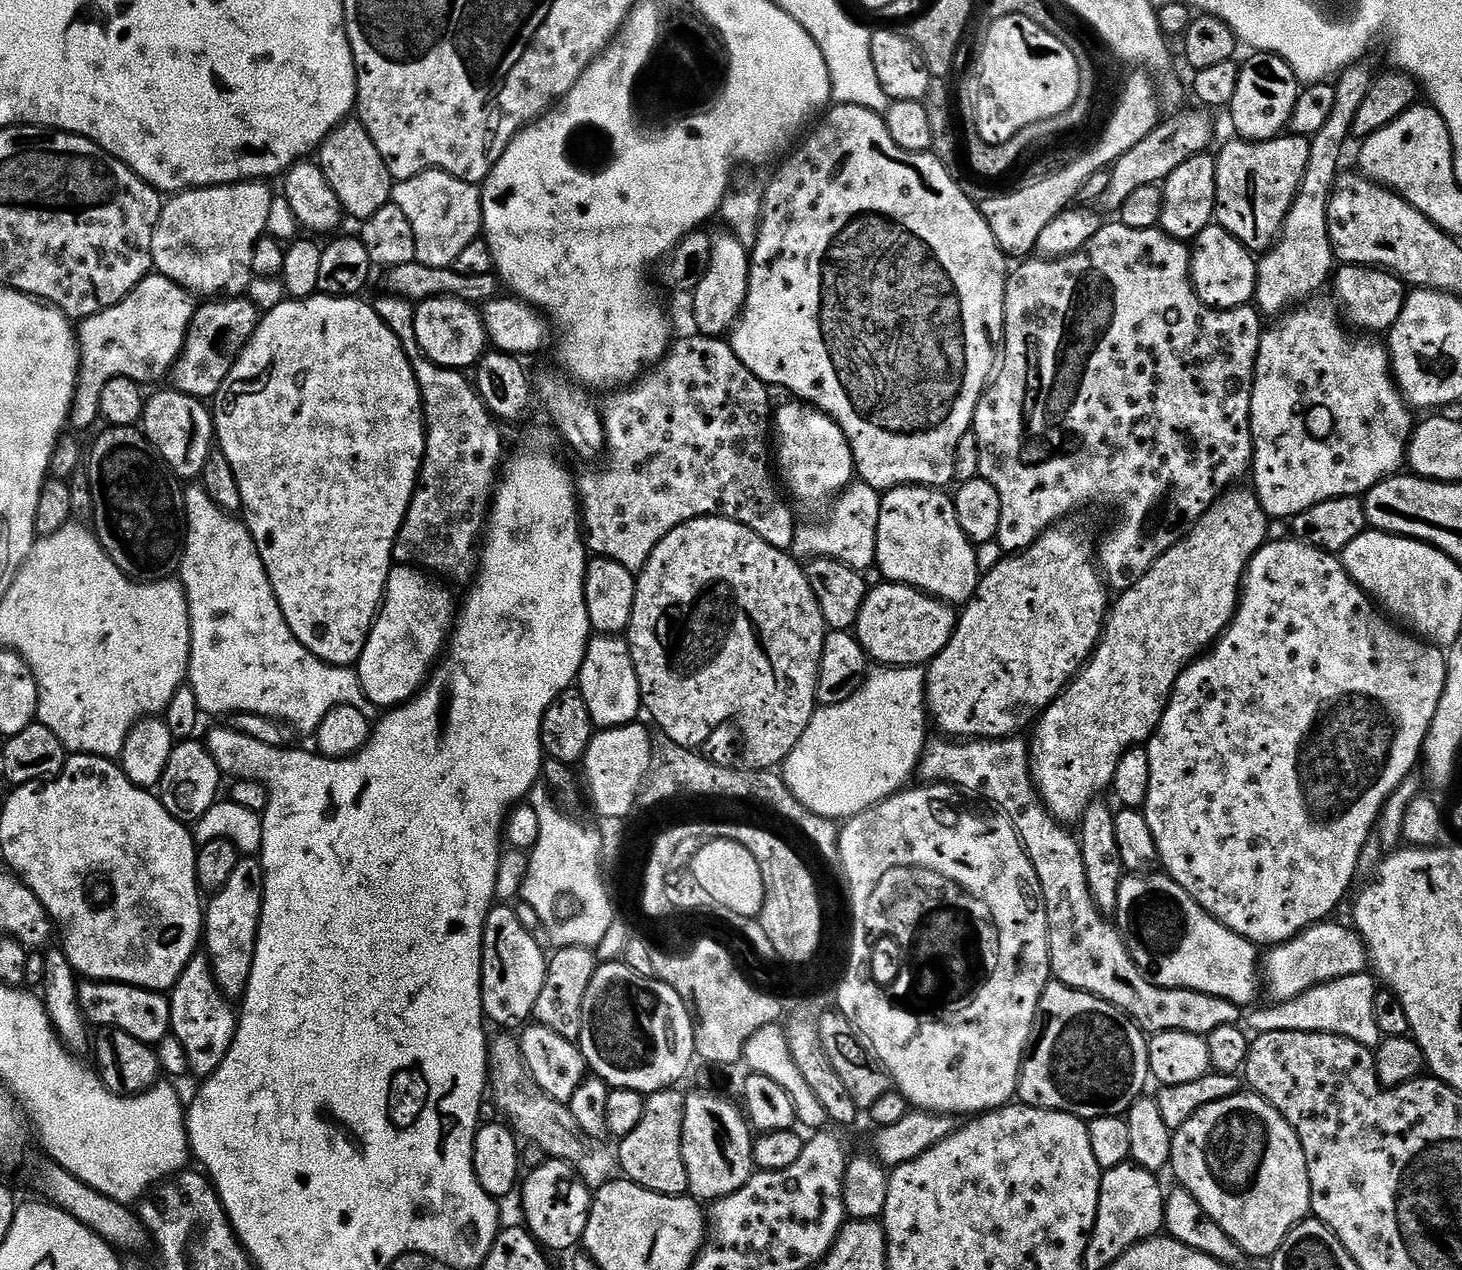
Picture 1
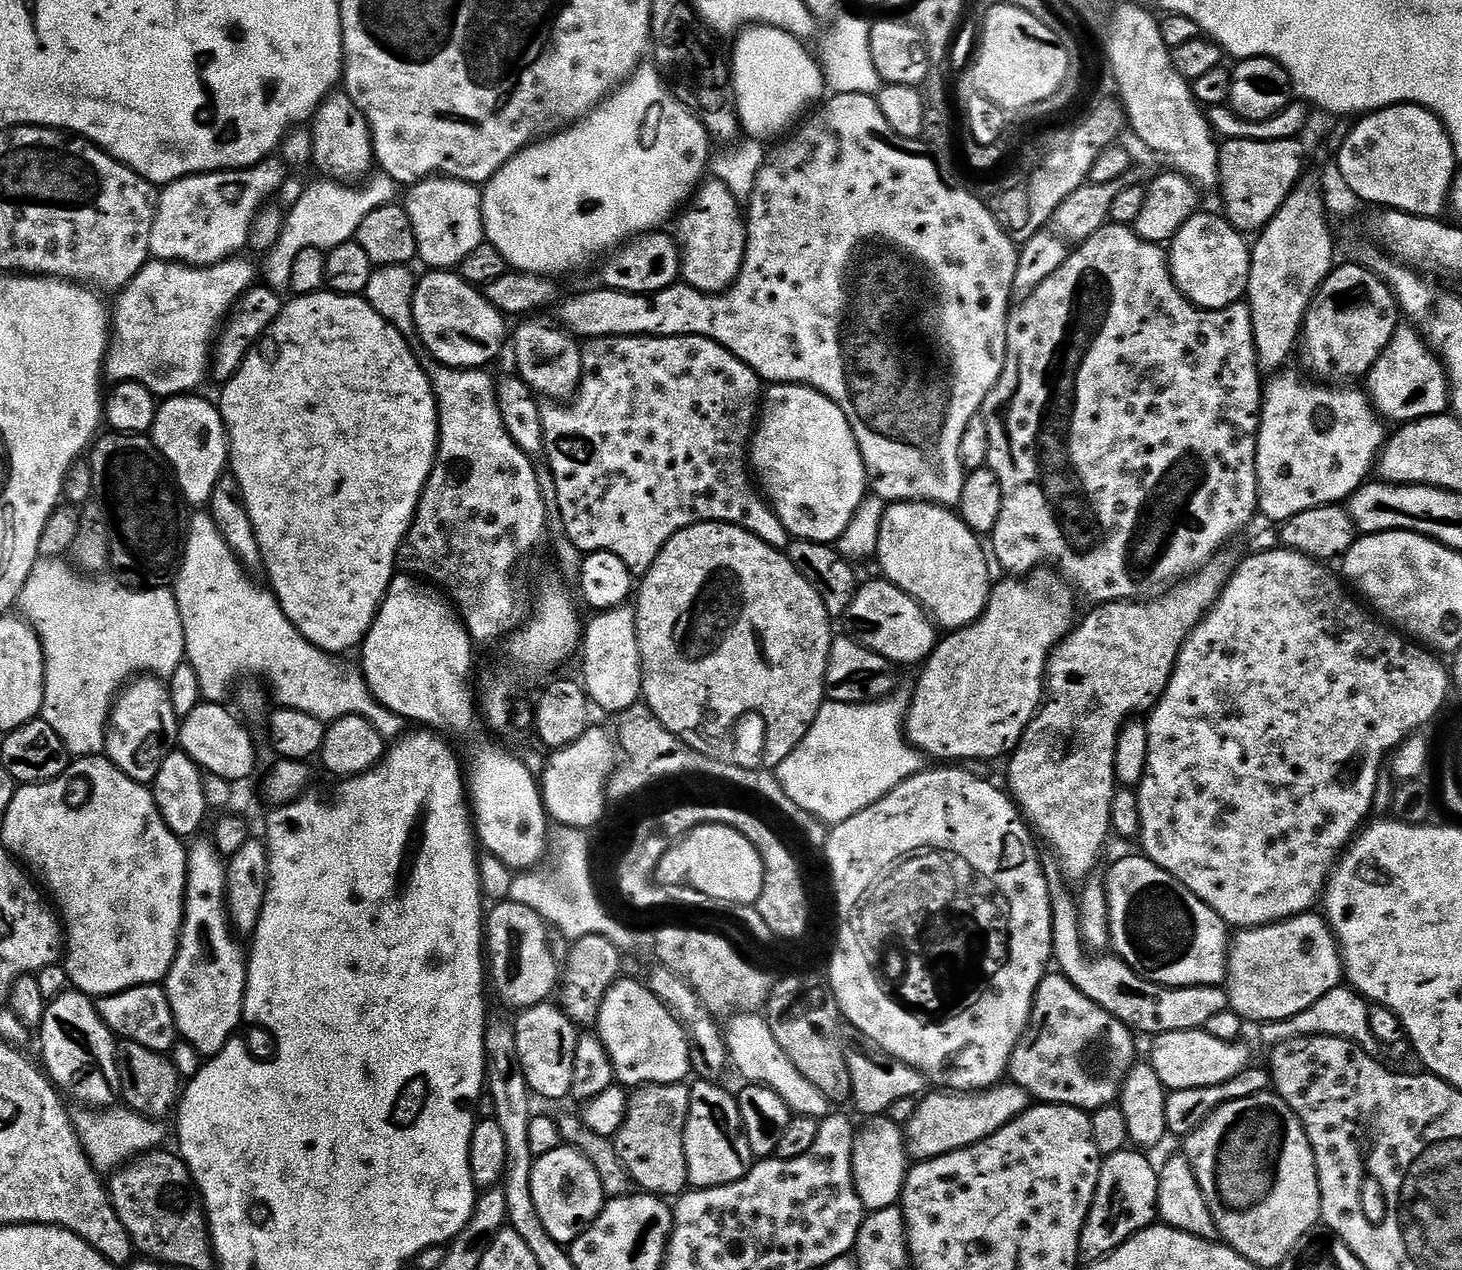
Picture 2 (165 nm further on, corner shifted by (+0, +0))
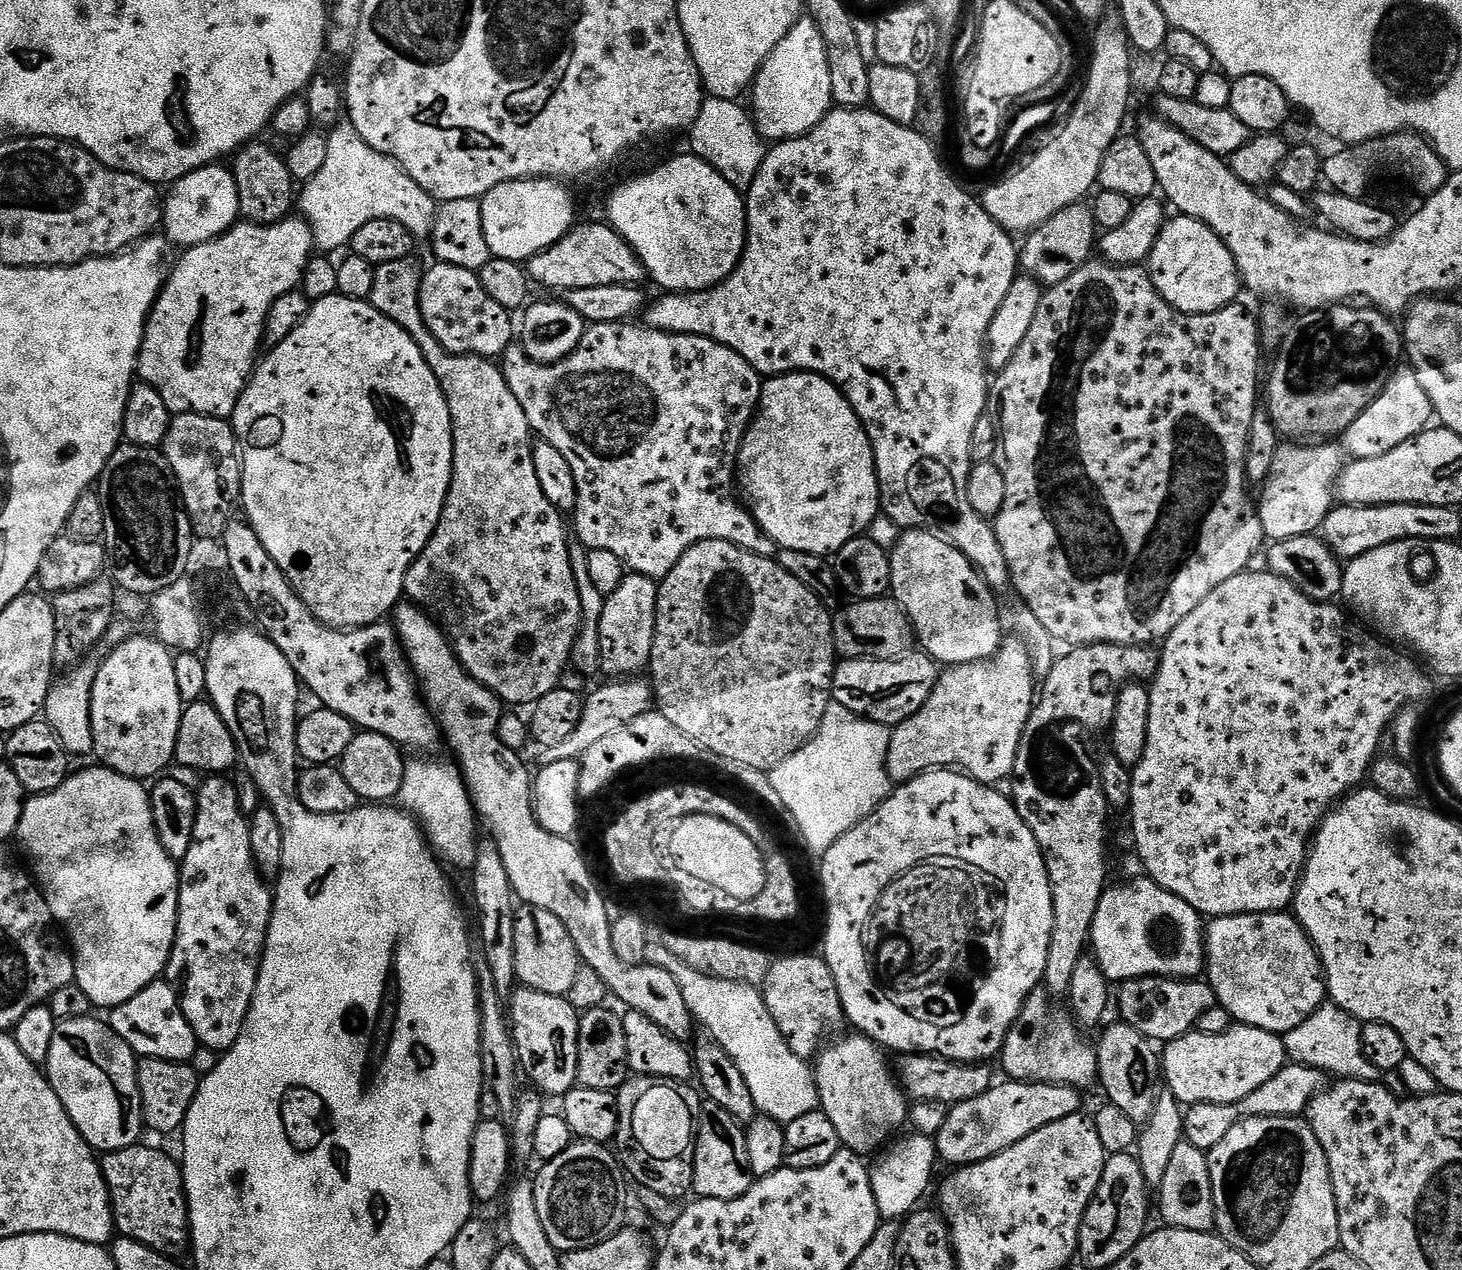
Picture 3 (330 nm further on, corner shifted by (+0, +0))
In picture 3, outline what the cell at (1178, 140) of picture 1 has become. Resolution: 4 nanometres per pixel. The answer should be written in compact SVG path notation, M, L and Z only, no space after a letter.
M1079 202L1066 206L1054 214L1042 226L1038 226L1034 231L1027 233L1025 244L1022 244L1022 251L1018 260L1023 269L1035 276L1041 285L1051 286L1070 278L1083 264L1089 263L1088 256L1098 244L1098 229L1096 219L1091 207L1087 203Z

